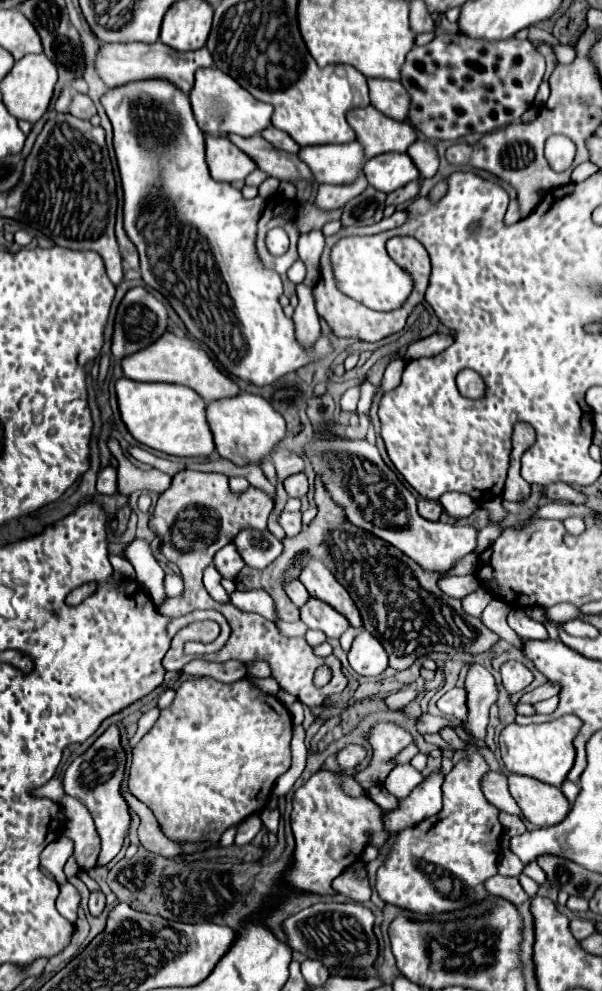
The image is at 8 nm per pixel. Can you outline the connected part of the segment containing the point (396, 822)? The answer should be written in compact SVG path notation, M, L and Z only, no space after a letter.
M440 771L432 773L420 787L412 791L408 799L400 801L396 811L390 811L386 817L386 829L398 833L406 827L412 827L428 817L434 817L442 809L442 781L444 777Z

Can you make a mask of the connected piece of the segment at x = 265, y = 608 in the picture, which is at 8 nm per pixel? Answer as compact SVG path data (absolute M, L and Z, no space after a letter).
M250 589L250 591L234 591L230 595L230 603L240 611L258 613L268 621L278 621L274 599L264 589Z

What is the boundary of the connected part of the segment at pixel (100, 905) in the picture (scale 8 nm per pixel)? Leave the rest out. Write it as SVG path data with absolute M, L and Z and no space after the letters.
M92 891L88 905L90 905L90 913L92 913L92 915L100 915L102 909L104 909L104 905L106 905L104 893L102 893L102 891Z

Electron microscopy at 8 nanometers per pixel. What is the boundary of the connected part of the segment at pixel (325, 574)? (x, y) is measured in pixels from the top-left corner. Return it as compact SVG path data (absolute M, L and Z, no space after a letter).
M310 559L308 565L300 573L300 581L304 583L304 587L308 589L312 597L332 605L336 611L340 611L350 621L350 625L354 627L362 625L360 613L356 605L352 603L352 599L348 597L348 591L336 581L336 577L332 577L330 569L324 567L322 561Z

